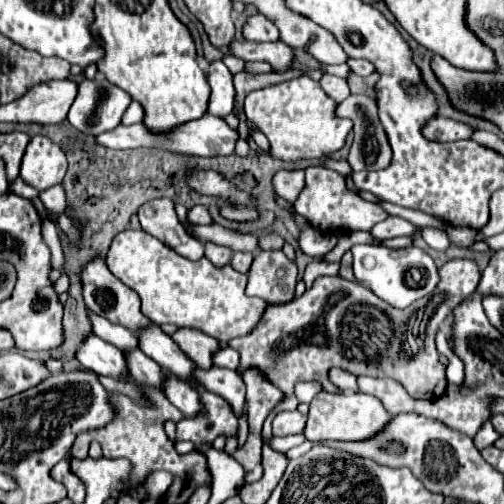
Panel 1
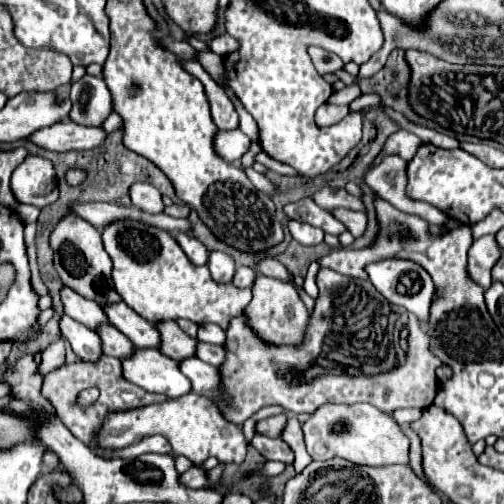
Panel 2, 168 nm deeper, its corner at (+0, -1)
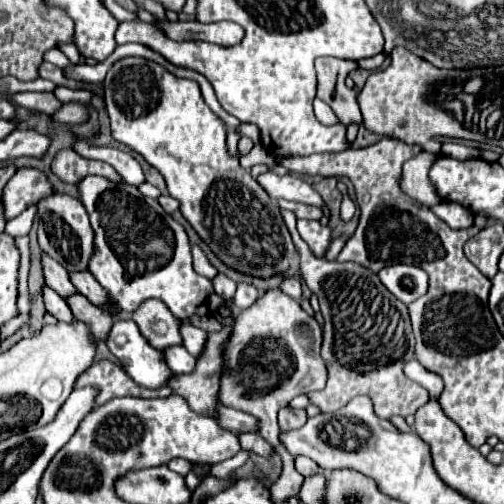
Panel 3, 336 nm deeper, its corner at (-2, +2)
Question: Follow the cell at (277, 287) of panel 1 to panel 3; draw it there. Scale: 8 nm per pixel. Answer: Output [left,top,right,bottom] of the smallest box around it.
[218,289,328,501]

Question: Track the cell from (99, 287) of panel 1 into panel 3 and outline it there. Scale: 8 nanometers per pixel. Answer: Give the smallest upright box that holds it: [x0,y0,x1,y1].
[36,193,94,271]

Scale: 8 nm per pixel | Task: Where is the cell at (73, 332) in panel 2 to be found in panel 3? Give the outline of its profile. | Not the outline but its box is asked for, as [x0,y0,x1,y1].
[42,287,76,323]

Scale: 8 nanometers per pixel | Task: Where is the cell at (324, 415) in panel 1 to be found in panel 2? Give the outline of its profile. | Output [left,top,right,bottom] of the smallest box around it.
[302,404,408,466]

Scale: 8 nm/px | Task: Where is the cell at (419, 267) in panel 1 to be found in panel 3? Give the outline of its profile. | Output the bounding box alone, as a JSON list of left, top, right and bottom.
[378,265,428,305]

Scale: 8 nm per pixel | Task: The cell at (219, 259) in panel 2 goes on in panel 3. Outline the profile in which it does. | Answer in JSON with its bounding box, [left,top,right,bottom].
[214,275,236,301]

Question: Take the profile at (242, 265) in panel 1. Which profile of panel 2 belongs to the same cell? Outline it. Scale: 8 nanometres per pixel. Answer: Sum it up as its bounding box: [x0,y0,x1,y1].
[232,266,256,288]

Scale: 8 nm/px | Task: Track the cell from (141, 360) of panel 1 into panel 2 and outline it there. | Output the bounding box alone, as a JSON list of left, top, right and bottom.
[98,326,134,360]

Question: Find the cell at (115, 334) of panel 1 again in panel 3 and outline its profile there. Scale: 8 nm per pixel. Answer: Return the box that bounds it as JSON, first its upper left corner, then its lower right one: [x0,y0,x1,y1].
[42,253,78,299]

